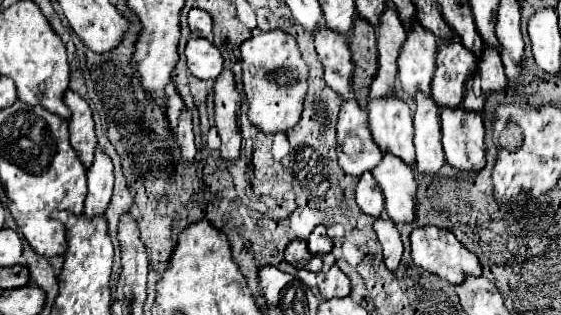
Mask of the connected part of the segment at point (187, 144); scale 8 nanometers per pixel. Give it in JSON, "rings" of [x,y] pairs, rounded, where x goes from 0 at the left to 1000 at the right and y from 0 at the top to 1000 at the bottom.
{"rings":[[[330,343],[323,375],[319,375],[319,400],[316,400],[316,438],[326,476],[326,502],[340,521],[348,502],[348,451],[344,451],[344,400],[340,400],[340,356]]]}

